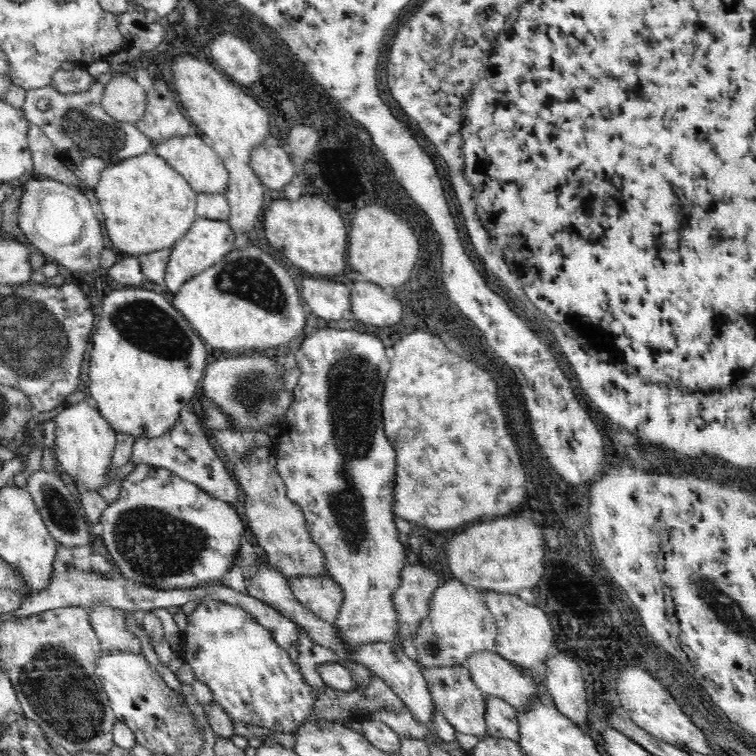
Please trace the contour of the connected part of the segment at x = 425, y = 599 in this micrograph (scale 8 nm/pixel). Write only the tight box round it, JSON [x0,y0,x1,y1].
[393,564,444,640]

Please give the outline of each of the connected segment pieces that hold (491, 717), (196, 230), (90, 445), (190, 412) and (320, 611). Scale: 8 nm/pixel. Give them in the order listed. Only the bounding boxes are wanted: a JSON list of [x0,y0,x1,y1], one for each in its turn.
[[486,695,520,742],[165,218,236,295],[53,398,117,491],[130,404,239,504],[288,576,344,622]]

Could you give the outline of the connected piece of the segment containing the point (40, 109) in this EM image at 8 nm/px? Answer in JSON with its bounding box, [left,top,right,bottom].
[21,82,152,188]

